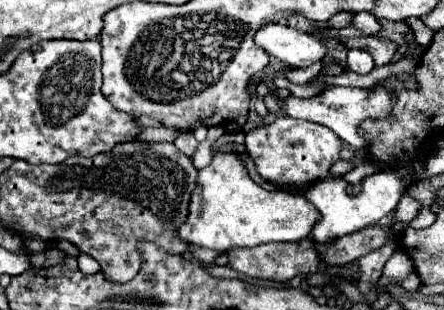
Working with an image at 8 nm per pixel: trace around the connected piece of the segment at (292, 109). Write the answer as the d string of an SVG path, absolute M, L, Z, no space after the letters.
M377 85L375 89L353 89L353 87L329 87L325 93L321 95L315 95L311 99L299 99L295 95L289 95L287 99L283 99L279 111L271 111L267 109L267 121L275 121L275 117L279 113L287 115L287 117L293 117L293 119L305 119L305 121L313 121L313 123L319 123L319 125L325 125L329 127L333 133L337 133L337 137L351 145L355 149L365 148L367 146L367 141L360 137L357 133L357 127L363 119L367 117L389 117L389 109L393 107L395 103L395 95Z

